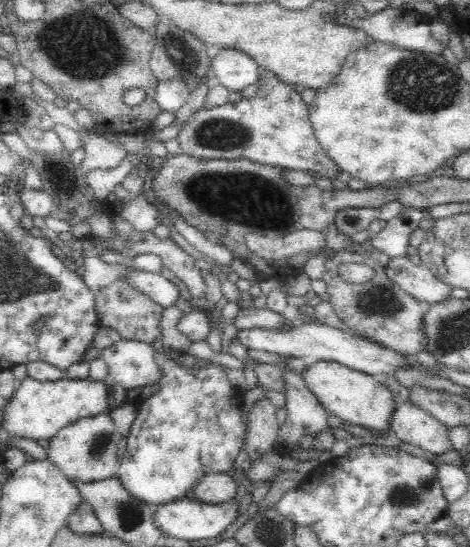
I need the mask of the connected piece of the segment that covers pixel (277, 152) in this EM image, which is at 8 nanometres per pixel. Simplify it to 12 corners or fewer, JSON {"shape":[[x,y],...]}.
{"shape":[[260,69],[256,97],[197,109],[195,159],[336,178],[295,86]]}

